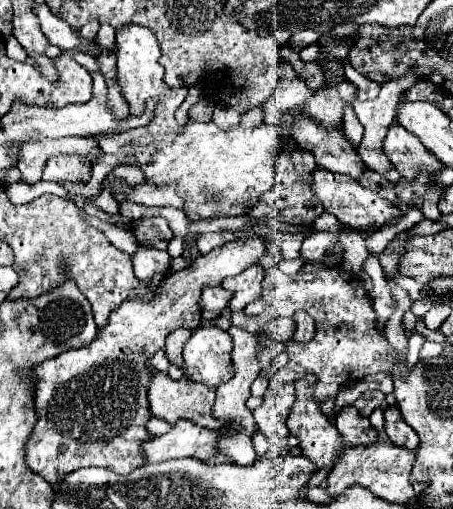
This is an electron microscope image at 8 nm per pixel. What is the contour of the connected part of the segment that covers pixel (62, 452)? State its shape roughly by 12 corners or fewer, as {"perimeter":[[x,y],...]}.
{"perimeter":[[247,238],[113,310],[87,348],[33,366],[25,464],[51,486],[141,466],[149,354],[197,328]]}

